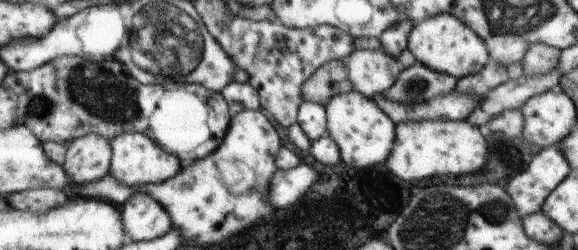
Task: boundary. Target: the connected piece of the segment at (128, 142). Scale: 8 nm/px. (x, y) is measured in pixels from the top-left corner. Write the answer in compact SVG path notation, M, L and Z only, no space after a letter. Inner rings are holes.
M123 133L111 142L113 145L113 159L110 162L110 172L115 178L131 186L143 186L149 183L163 183L173 178L182 170L183 161L172 153L167 153L148 134Z

